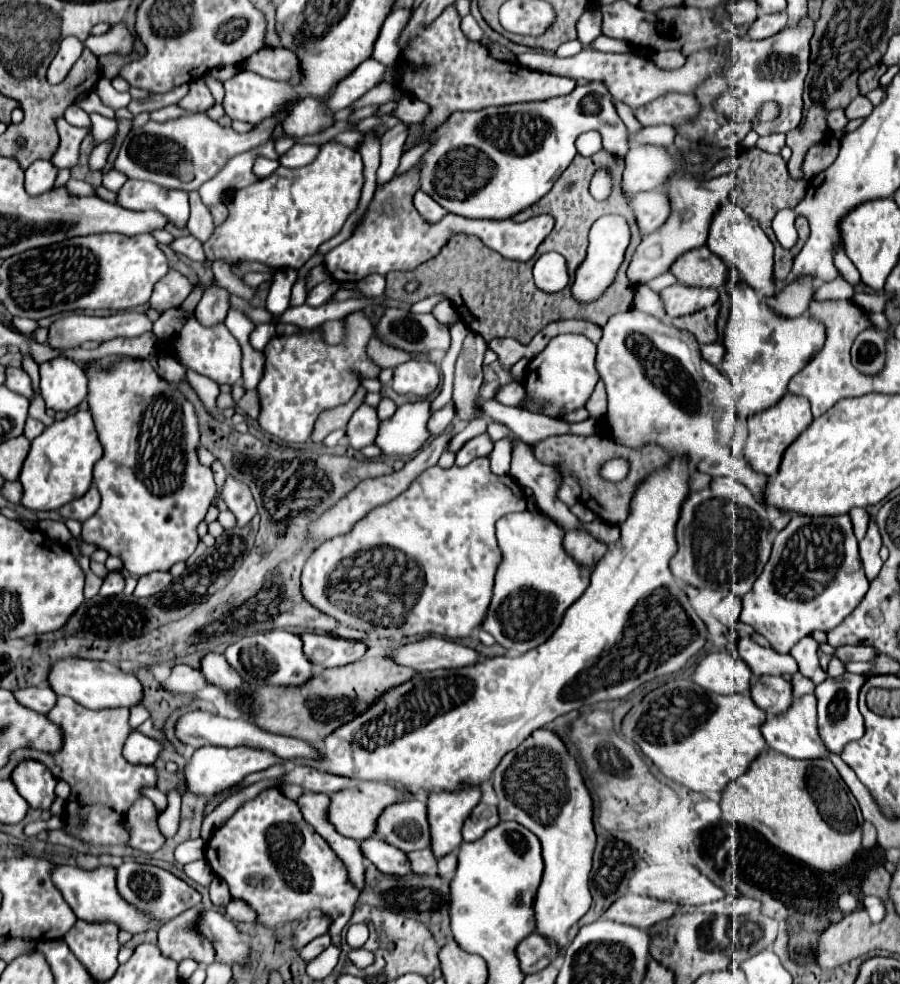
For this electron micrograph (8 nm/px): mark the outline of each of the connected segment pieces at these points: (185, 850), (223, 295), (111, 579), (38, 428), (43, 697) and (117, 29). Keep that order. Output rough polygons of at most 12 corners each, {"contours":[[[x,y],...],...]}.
{"contours":[[[203,839],[185,841],[175,849],[175,859],[187,865],[205,859]],[[207,287],[195,319],[213,327],[225,321],[229,291]],[[109,571],[101,595],[119,595],[125,587],[121,571]],[[29,419],[25,425],[25,435],[33,441],[43,433],[45,425],[37,419]],[[29,687],[15,693],[17,701],[37,713],[53,709],[51,687]],[[127,23],[113,25],[105,35],[91,35],[85,45],[97,55],[133,51],[135,35]]]}

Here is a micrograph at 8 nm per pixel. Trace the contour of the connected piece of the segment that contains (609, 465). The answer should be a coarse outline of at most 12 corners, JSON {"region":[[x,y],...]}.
{"region":[[609,459],[599,475],[613,483],[629,475],[629,461]]}

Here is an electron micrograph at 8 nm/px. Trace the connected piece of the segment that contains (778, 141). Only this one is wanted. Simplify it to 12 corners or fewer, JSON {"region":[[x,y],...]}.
{"region":[[785,135],[759,137],[755,147],[767,153],[781,153]]}

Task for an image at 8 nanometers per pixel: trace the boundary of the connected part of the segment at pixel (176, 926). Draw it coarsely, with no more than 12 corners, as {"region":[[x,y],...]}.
{"region":[[201,905],[161,925],[159,949],[175,961],[215,961],[197,927]]}

